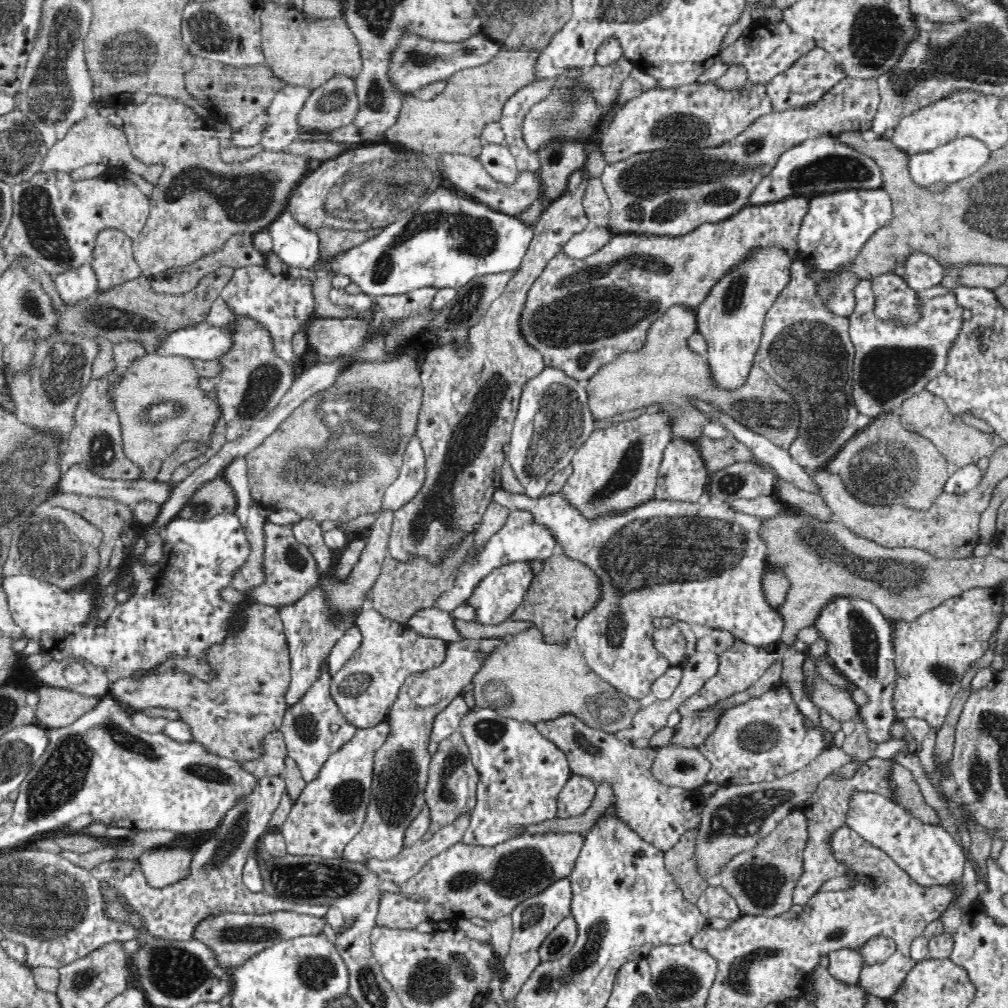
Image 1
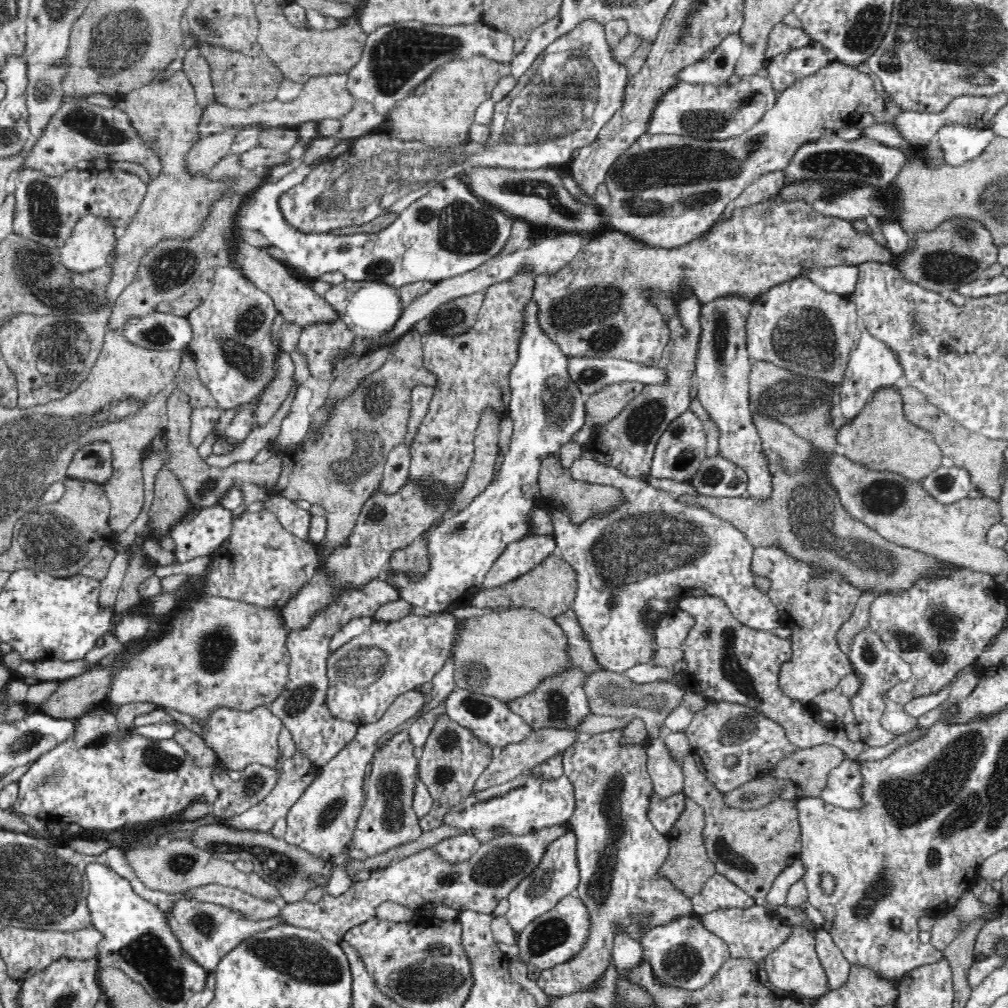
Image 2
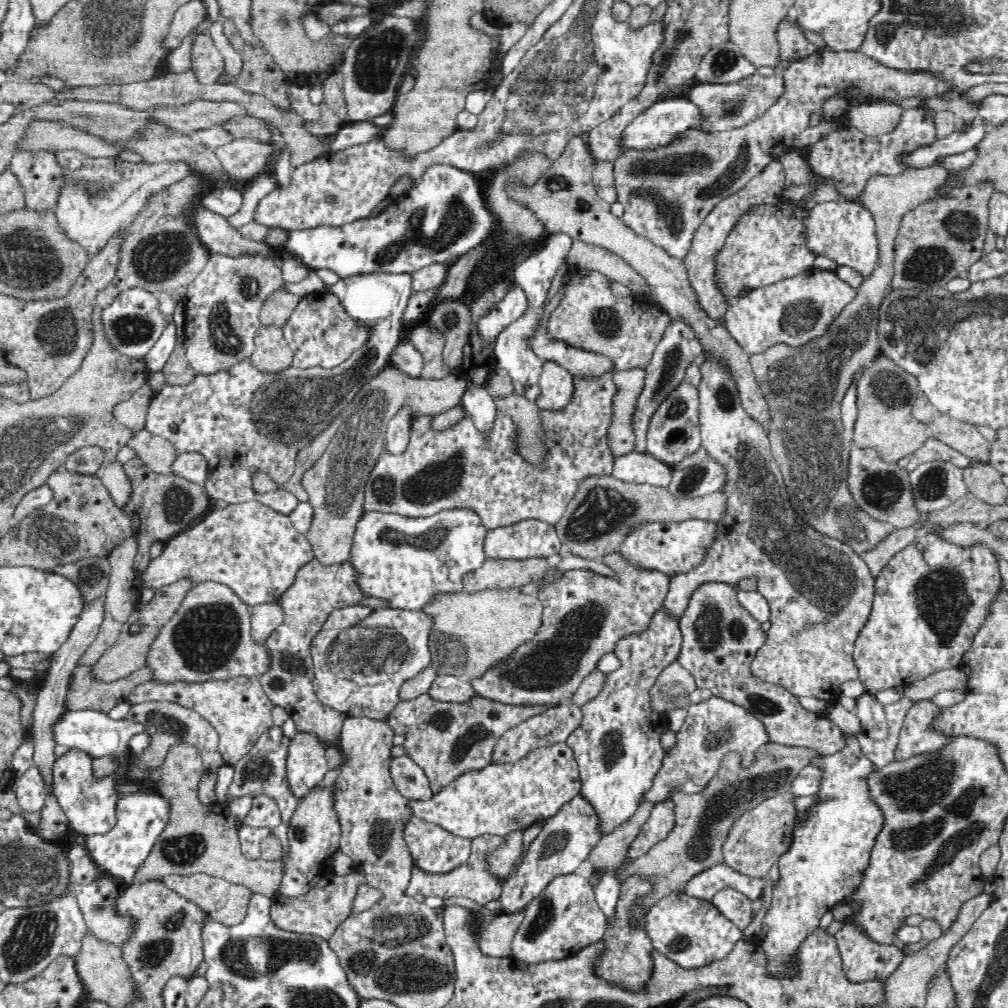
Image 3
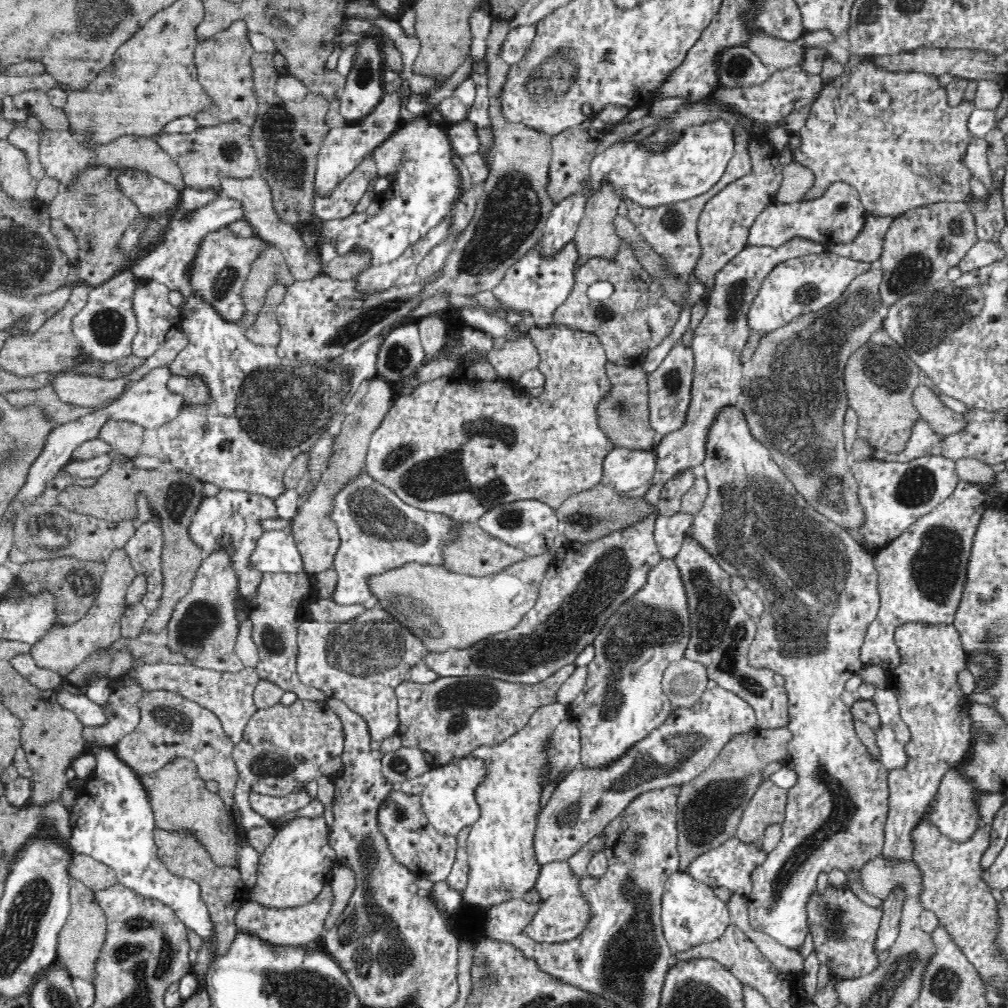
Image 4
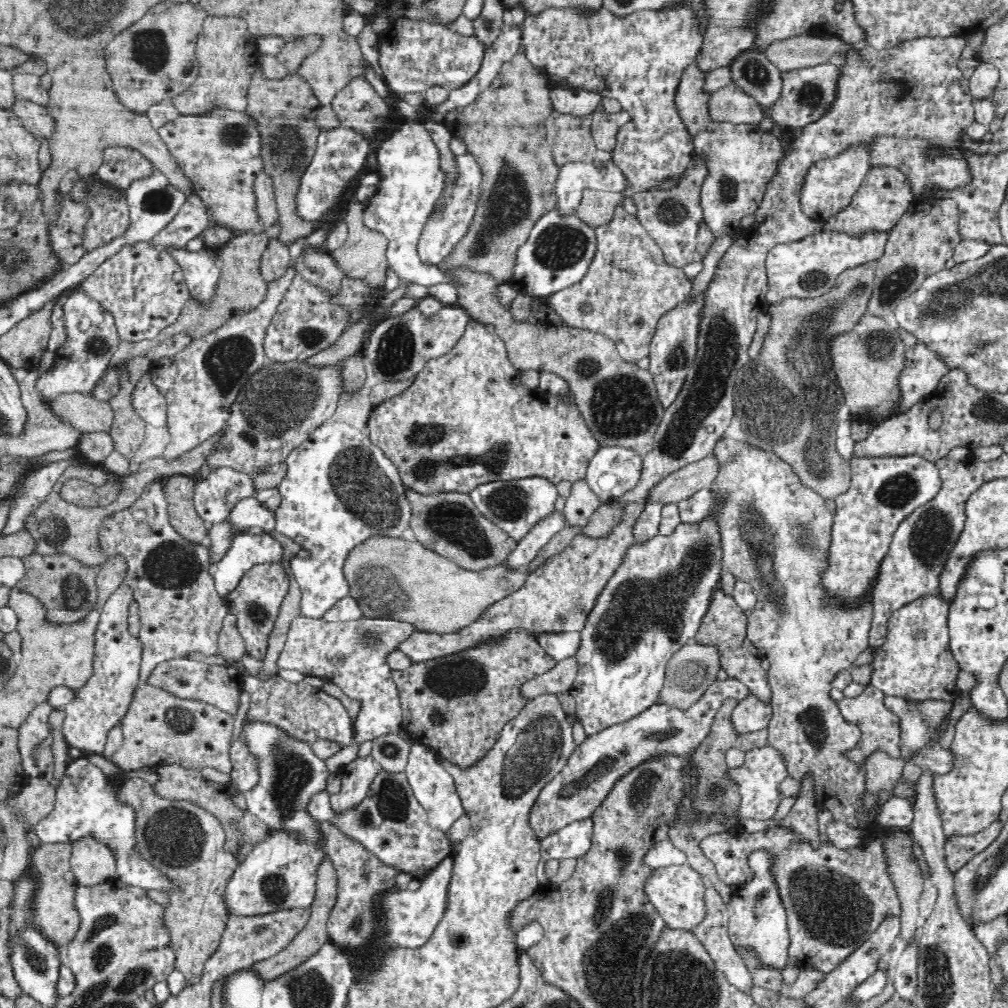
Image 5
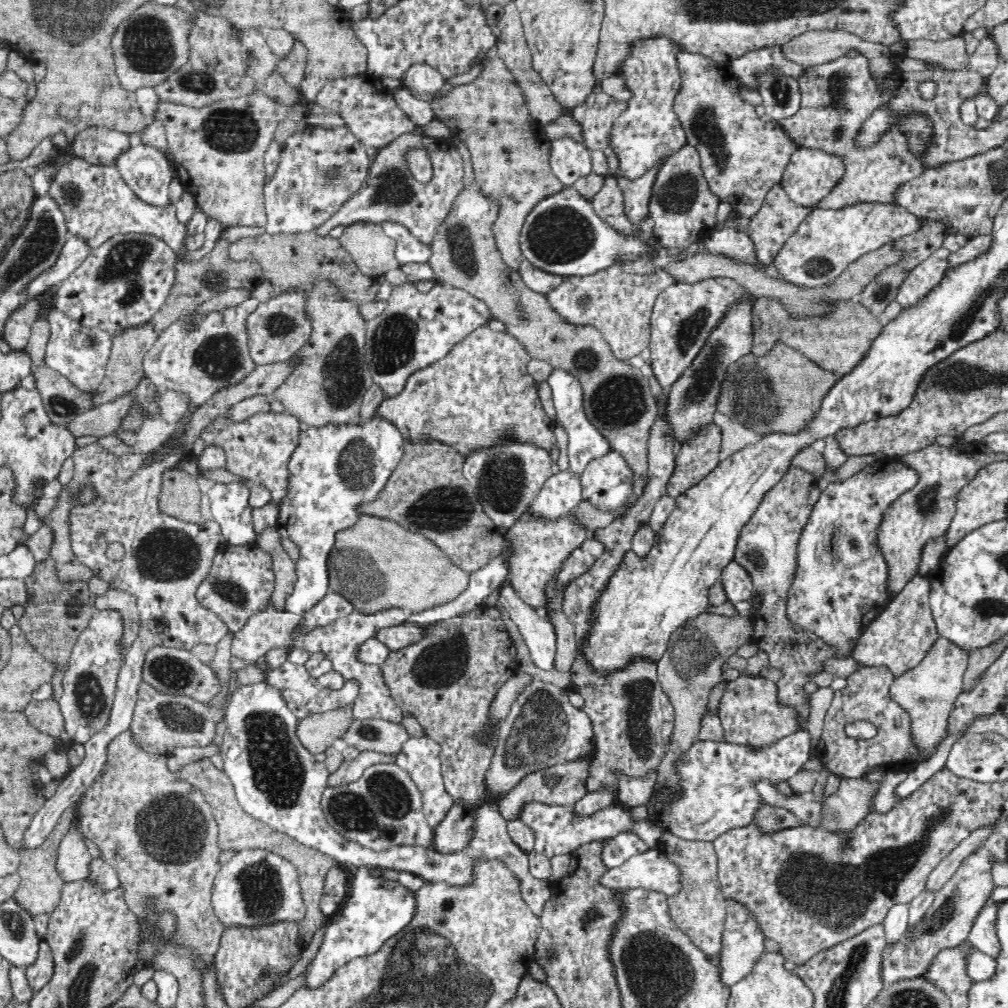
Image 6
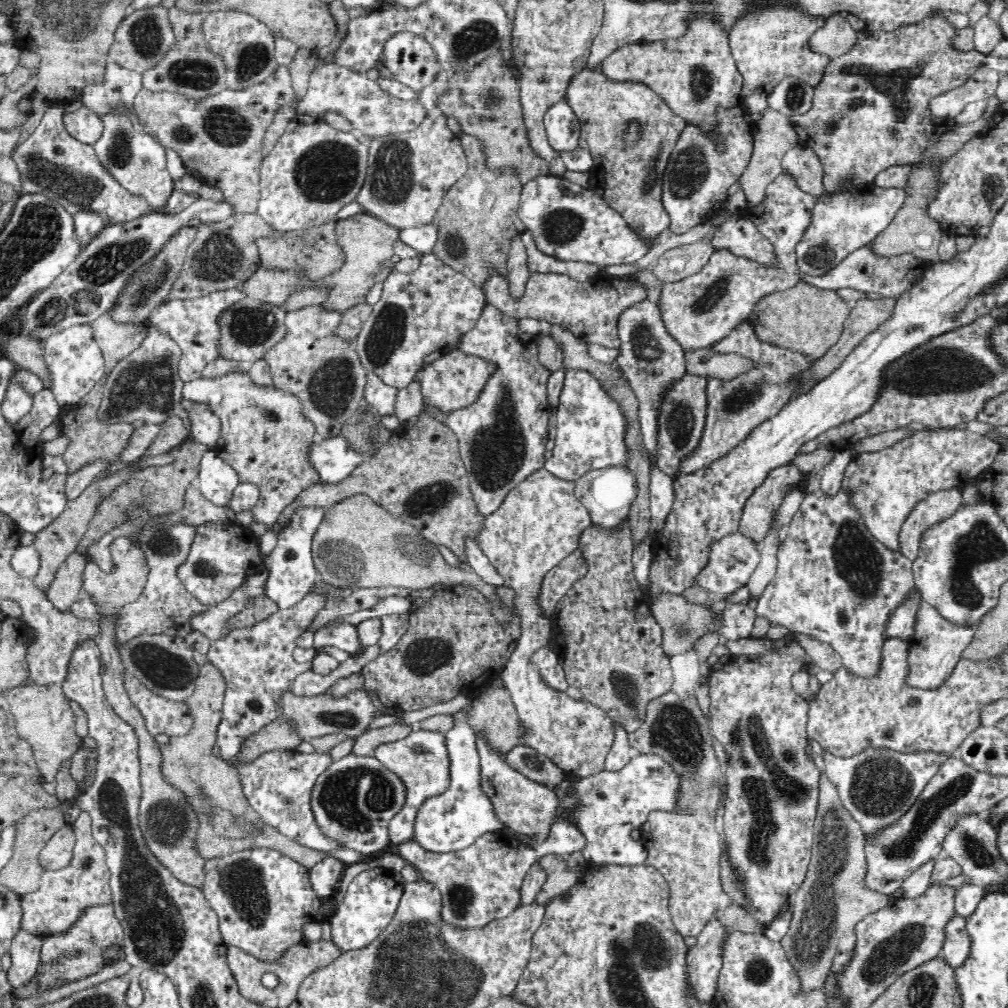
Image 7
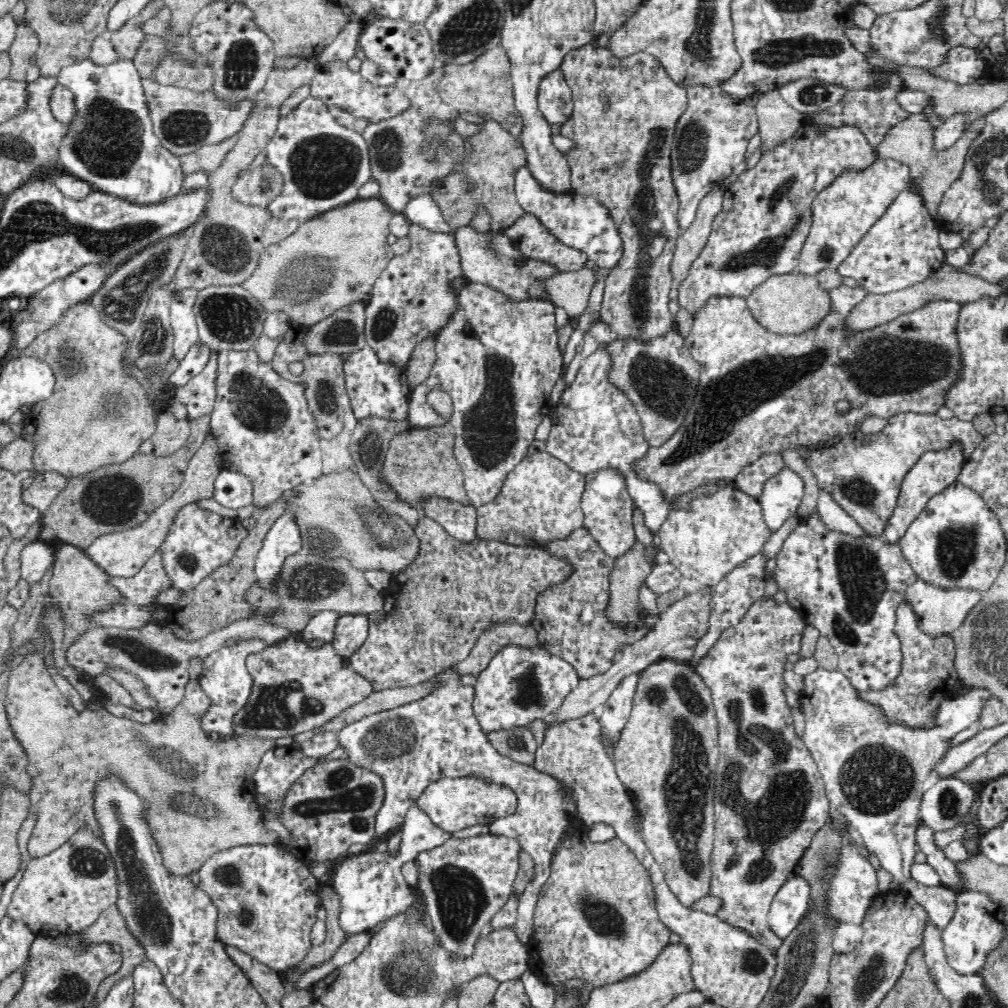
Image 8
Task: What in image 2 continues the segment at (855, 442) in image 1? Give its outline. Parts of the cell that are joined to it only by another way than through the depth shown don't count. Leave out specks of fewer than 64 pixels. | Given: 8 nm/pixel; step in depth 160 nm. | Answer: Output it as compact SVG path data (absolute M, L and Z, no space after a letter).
M895 383L878 387L861 412L839 429L838 441L841 441L846 458L866 462L874 468L888 467L912 482L920 483L923 477L941 466L943 454L935 438L926 429L906 418L898 389Z

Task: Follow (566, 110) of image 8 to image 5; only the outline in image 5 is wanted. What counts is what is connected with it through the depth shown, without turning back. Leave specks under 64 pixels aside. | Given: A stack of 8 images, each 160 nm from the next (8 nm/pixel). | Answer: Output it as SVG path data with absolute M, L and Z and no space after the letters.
M580 161L564 163L555 183L555 208L565 216L572 216L577 214L584 189L618 192L624 196L625 182L614 162L603 166L593 163L590 167Z

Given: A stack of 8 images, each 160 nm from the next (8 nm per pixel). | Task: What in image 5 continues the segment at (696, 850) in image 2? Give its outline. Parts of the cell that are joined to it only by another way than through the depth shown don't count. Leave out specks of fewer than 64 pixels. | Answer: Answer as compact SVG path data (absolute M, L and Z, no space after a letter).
M728 698L720 710L716 712L712 724L710 724L710 732L708 736L700 742L698 750L693 756L693 763L697 770L697 783L695 784L696 790L694 790L694 799L691 800L691 808L697 812L697 814L725 814L725 816L731 816L735 820L736 824L732 824L730 828L739 825L738 806L740 806L739 788L730 781L730 777L726 775L726 752L730 748L738 748L742 752L752 750L752 748L764 748L767 744L768 729L762 729L754 733L736 733L734 728L731 728L731 710L732 706L736 703L734 698Z

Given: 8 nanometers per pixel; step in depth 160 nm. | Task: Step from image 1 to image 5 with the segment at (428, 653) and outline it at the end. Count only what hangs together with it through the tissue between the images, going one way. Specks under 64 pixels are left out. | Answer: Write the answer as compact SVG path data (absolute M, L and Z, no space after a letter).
M304 615L298 616L291 622L290 630L287 632L286 643L283 646L283 650L280 652L276 663L281 669L288 668L288 670L298 670L298 672L302 672L302 674L312 674L312 676L320 676L327 682L331 682L335 684L346 696L350 698L350 702L354 703L355 705L359 706L359 712L355 715L354 718L354 742L362 743L366 742L367 740L373 740L378 736L382 736L382 734L399 734L402 733L403 724L402 724L402 707L400 706L399 696L398 696L398 689L393 681L391 675L391 668L390 665L387 663L387 657L393 652L398 650L401 646L401 643L404 643L405 640L410 638L410 634L414 632L415 626L413 624L407 622L400 622L397 619L377 619L377 618L364 618L354 619L353 621L342 621L342 622L326 622L323 618L322 619L315 619L310 617L305 617Z

